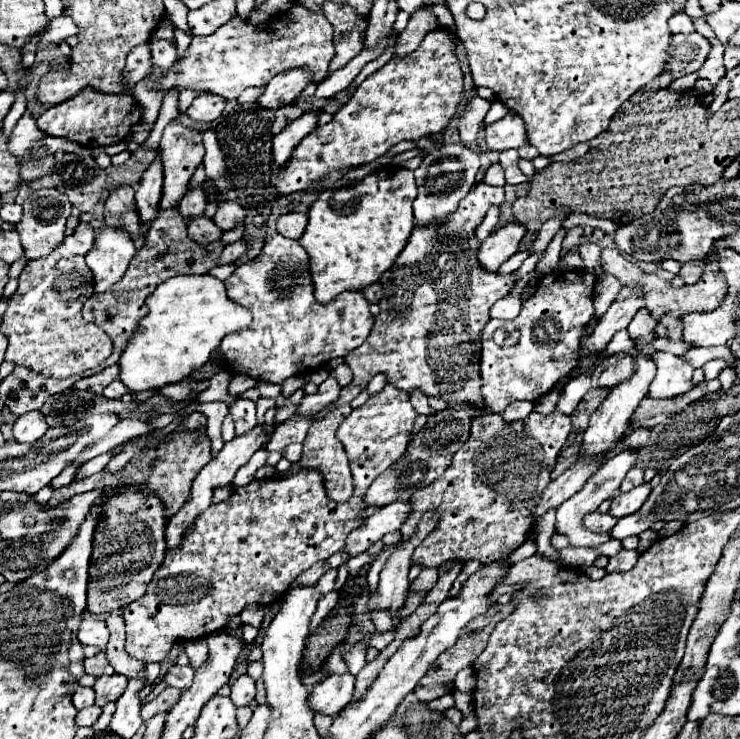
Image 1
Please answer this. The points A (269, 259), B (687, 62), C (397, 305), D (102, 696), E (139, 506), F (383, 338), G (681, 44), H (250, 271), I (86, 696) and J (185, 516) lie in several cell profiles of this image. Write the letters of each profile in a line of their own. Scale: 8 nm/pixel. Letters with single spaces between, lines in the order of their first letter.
A H
B G
C F
D
E
I
J

